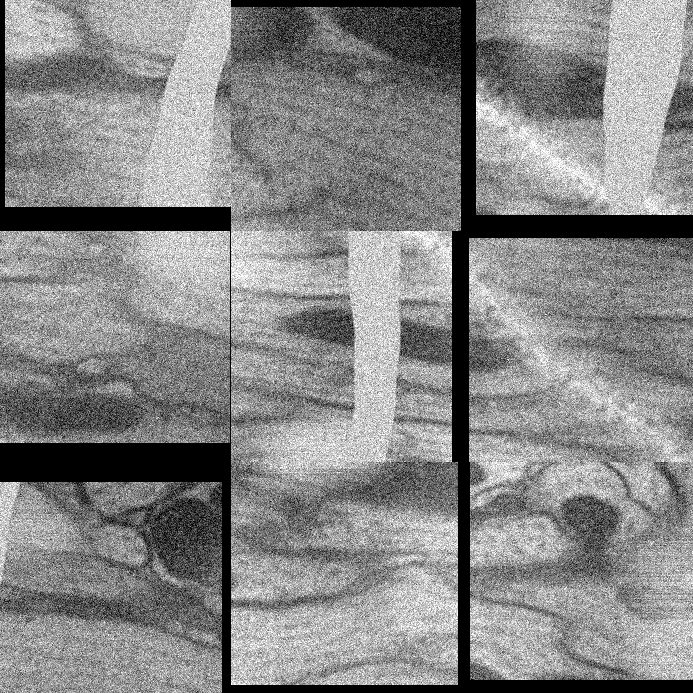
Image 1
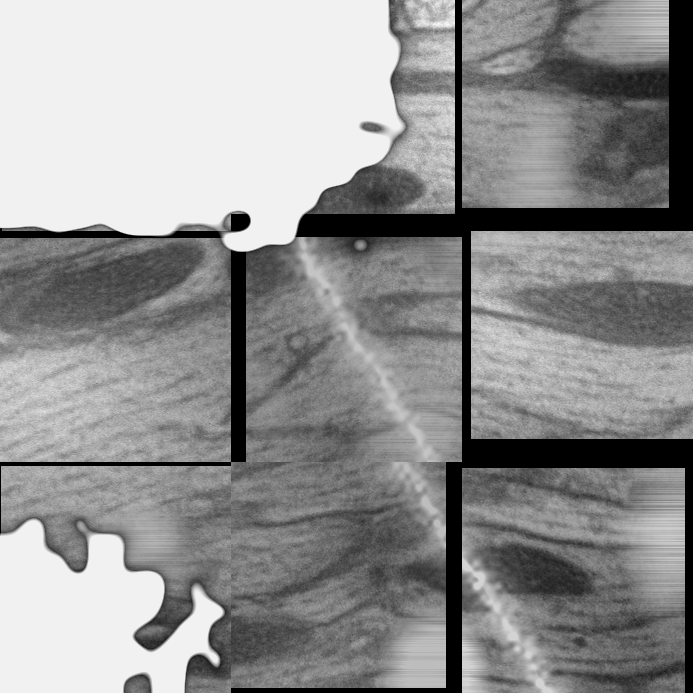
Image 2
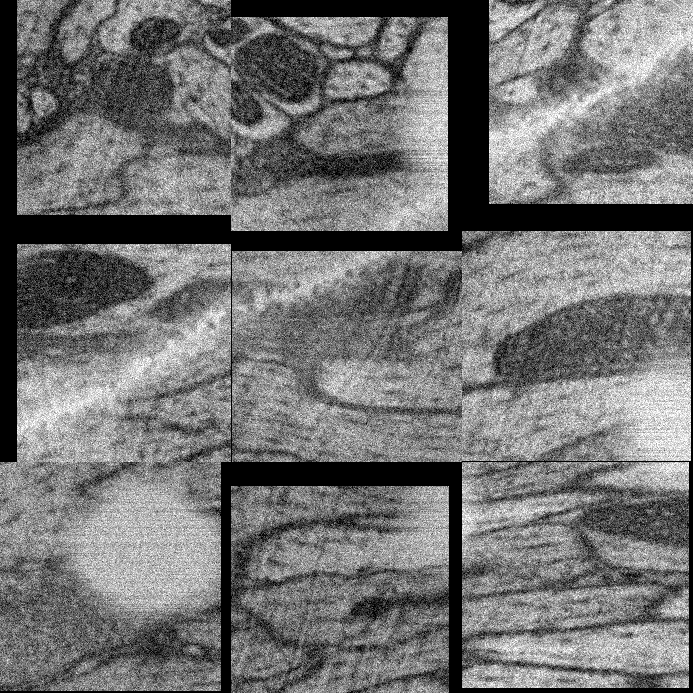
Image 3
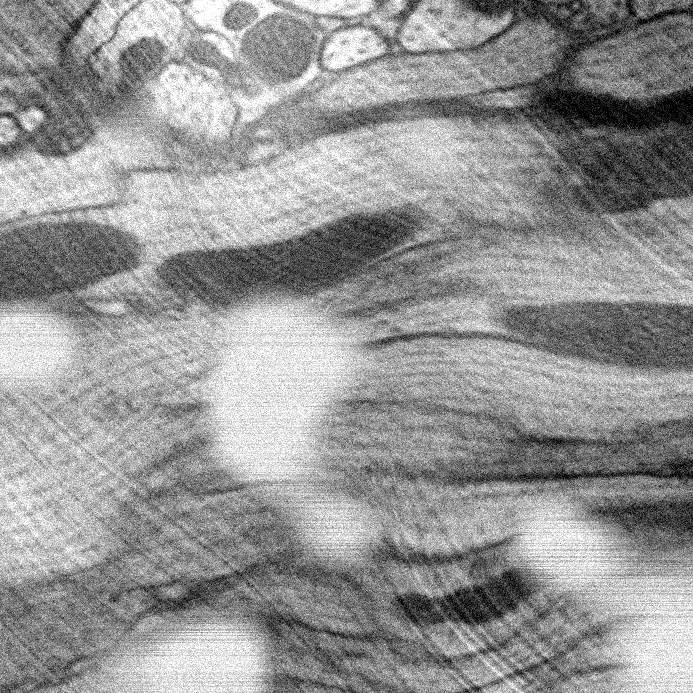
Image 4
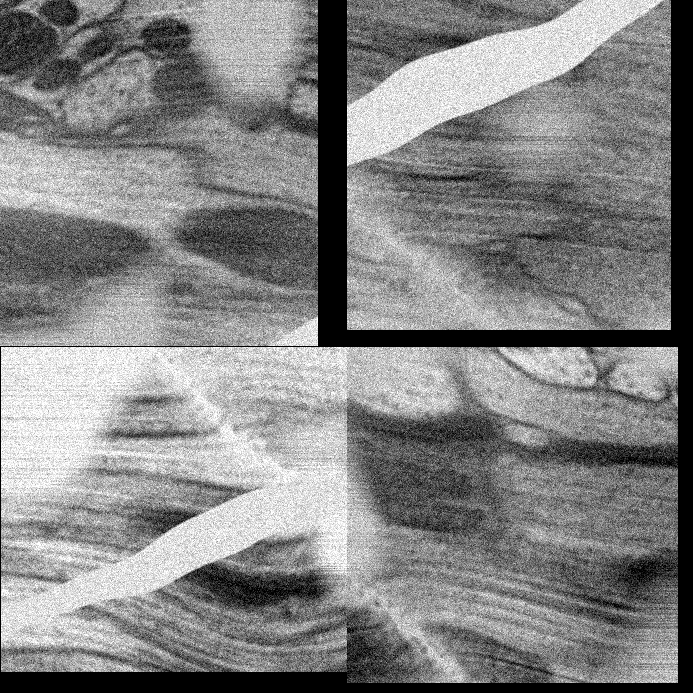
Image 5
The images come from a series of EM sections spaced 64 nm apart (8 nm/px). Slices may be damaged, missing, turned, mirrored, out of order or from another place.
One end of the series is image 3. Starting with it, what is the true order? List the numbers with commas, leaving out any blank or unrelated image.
3, 5, 4, 1, 2

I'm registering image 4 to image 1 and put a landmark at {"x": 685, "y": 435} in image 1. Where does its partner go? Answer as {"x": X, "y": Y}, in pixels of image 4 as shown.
{"x": 304, "y": 636}

